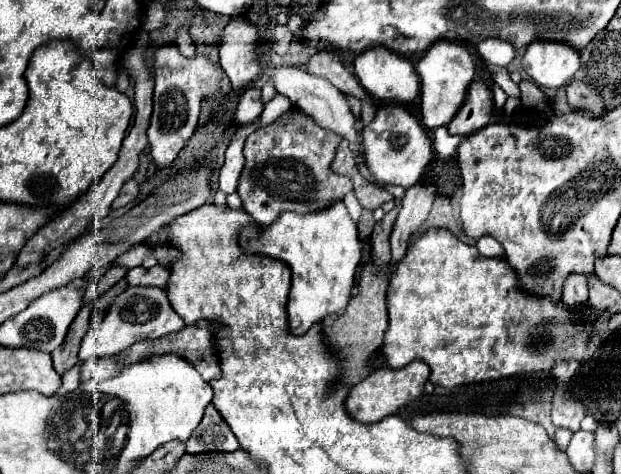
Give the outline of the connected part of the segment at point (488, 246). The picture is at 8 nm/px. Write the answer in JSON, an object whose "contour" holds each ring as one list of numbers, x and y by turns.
{"contour":[[480,236,476,242,476,248,480,254,486,254,486,256,504,256,502,244,492,236]]}

